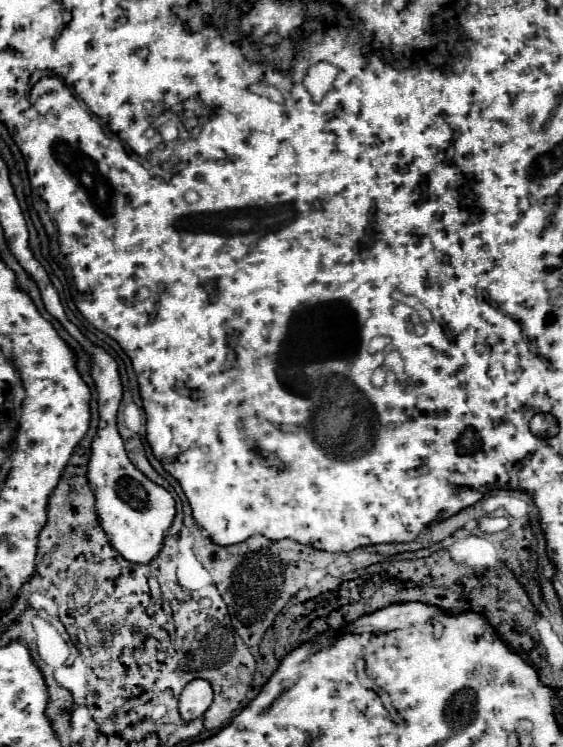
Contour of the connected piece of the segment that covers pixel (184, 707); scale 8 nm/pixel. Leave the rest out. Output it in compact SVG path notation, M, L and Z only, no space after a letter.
M192 680L180 694L180 716L190 722L200 718L212 704L212 686L206 680Z

